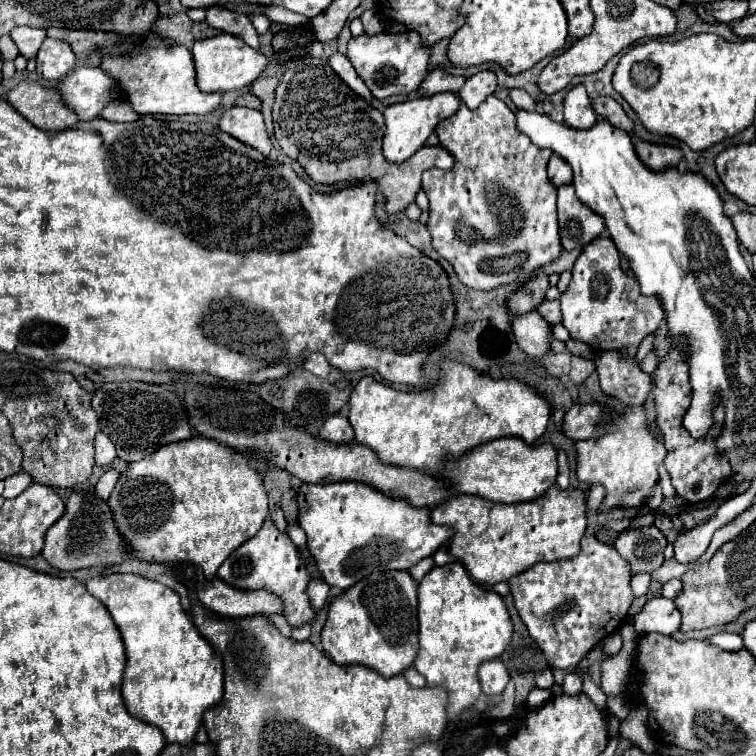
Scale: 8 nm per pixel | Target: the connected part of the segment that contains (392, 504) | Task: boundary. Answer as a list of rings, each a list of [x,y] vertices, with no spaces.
[[[357,481],[325,483],[325,485],[303,483],[297,491],[297,505],[299,505],[297,521],[307,535],[307,545],[317,561],[317,569],[331,587],[339,589],[349,589],[351,585],[355,585],[357,581],[375,571],[387,571],[387,569],[407,571],[417,561],[435,555],[435,551],[455,535],[451,527],[431,523],[431,509],[413,509],[409,501],[381,497],[377,489],[369,489],[369,485],[357,485]]]

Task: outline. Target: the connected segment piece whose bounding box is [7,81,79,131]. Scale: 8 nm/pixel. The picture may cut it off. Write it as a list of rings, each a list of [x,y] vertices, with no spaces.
[[[31,81],[19,83],[7,93],[7,101],[35,127],[61,131],[75,125],[77,115],[67,109],[57,91]]]

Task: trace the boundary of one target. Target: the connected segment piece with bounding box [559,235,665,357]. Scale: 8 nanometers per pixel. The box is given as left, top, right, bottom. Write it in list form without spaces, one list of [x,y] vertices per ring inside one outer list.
[[[607,235],[597,237],[581,251],[573,265],[573,279],[559,299],[563,327],[571,339],[583,341],[597,351],[613,349],[623,357],[635,357],[639,343],[659,327],[665,315],[657,297],[641,295],[637,279],[621,271],[619,257],[613,239]]]

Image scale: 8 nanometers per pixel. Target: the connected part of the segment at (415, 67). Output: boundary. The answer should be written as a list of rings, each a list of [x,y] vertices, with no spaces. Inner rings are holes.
[[[379,33],[375,37],[359,35],[349,41],[347,59],[355,65],[357,73],[377,99],[385,99],[391,95],[409,95],[415,91],[427,75],[429,49],[421,45],[421,37],[417,33],[399,33],[387,35]]]

